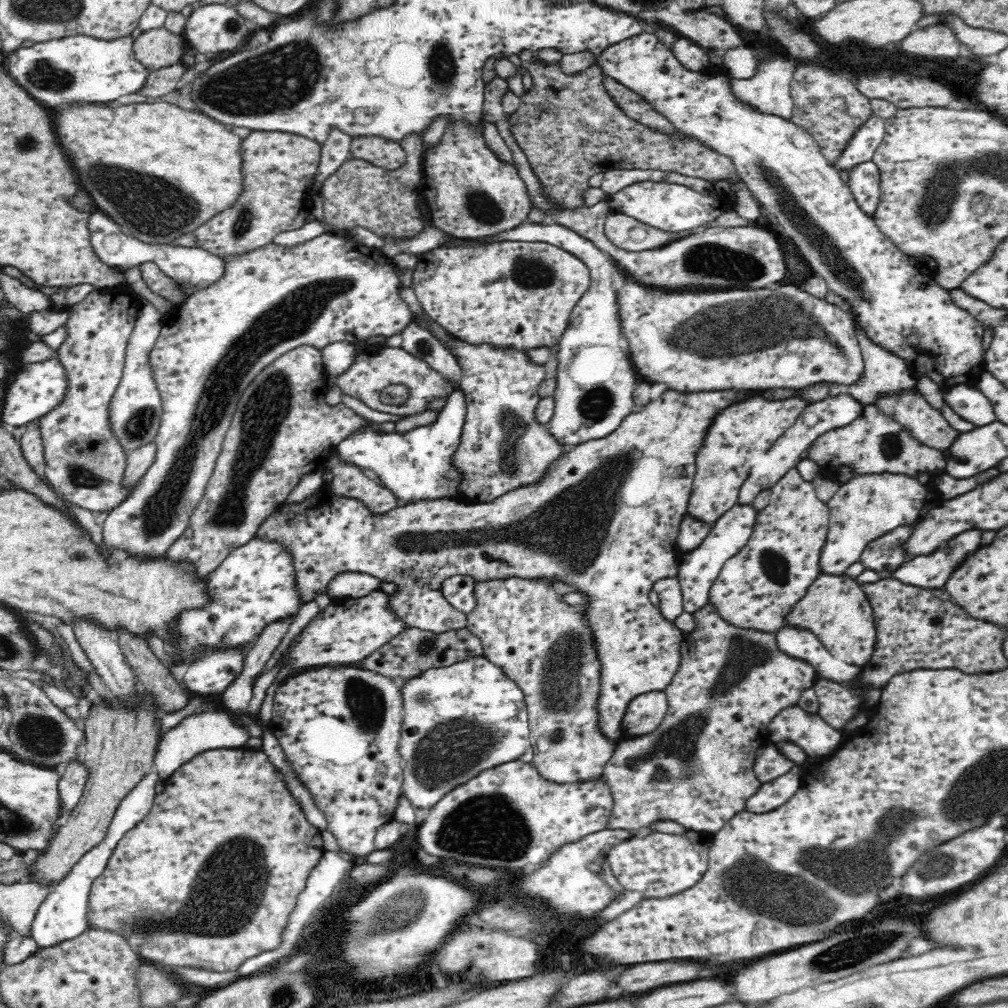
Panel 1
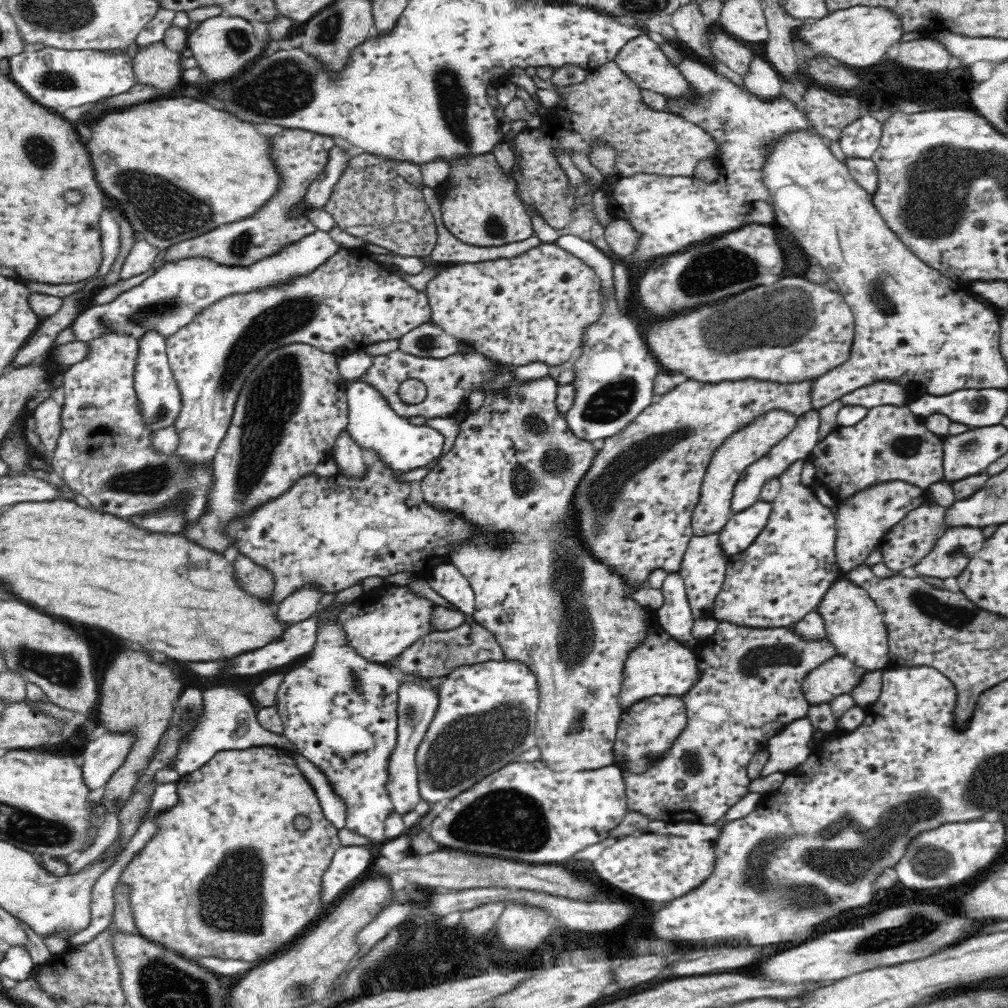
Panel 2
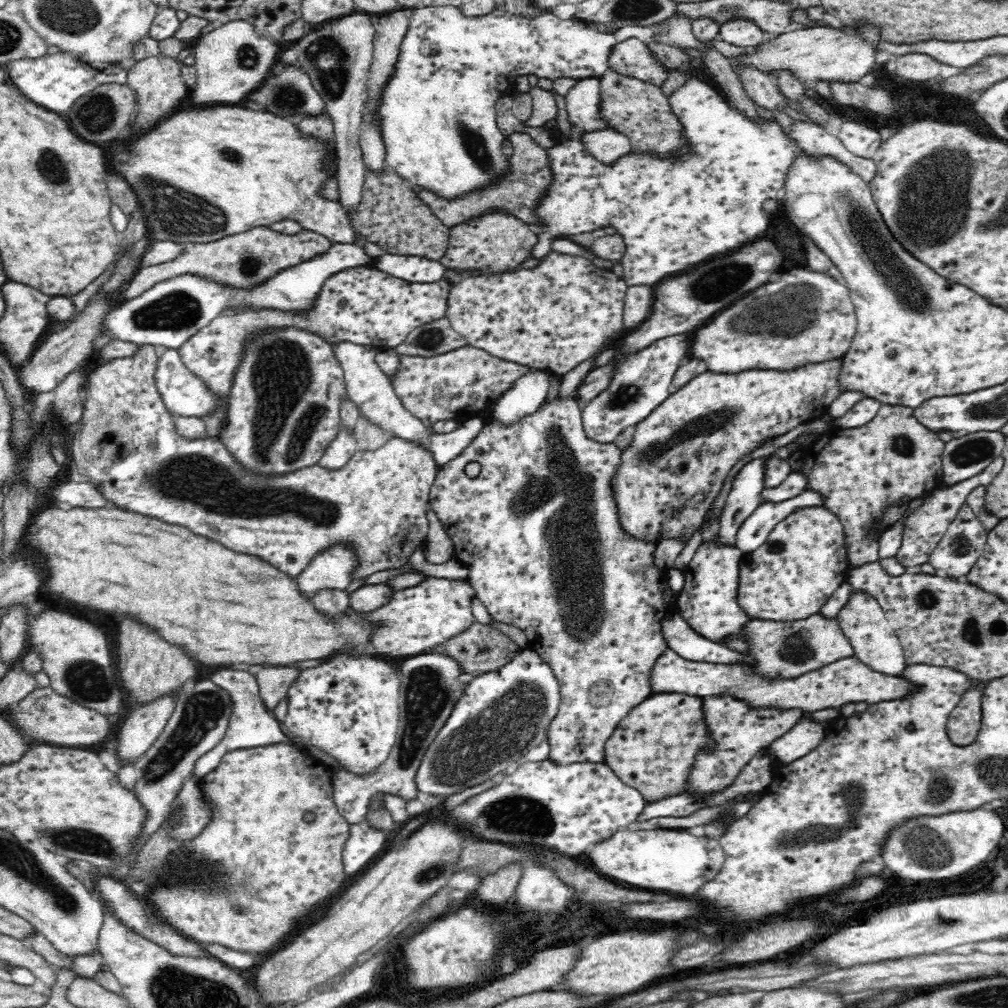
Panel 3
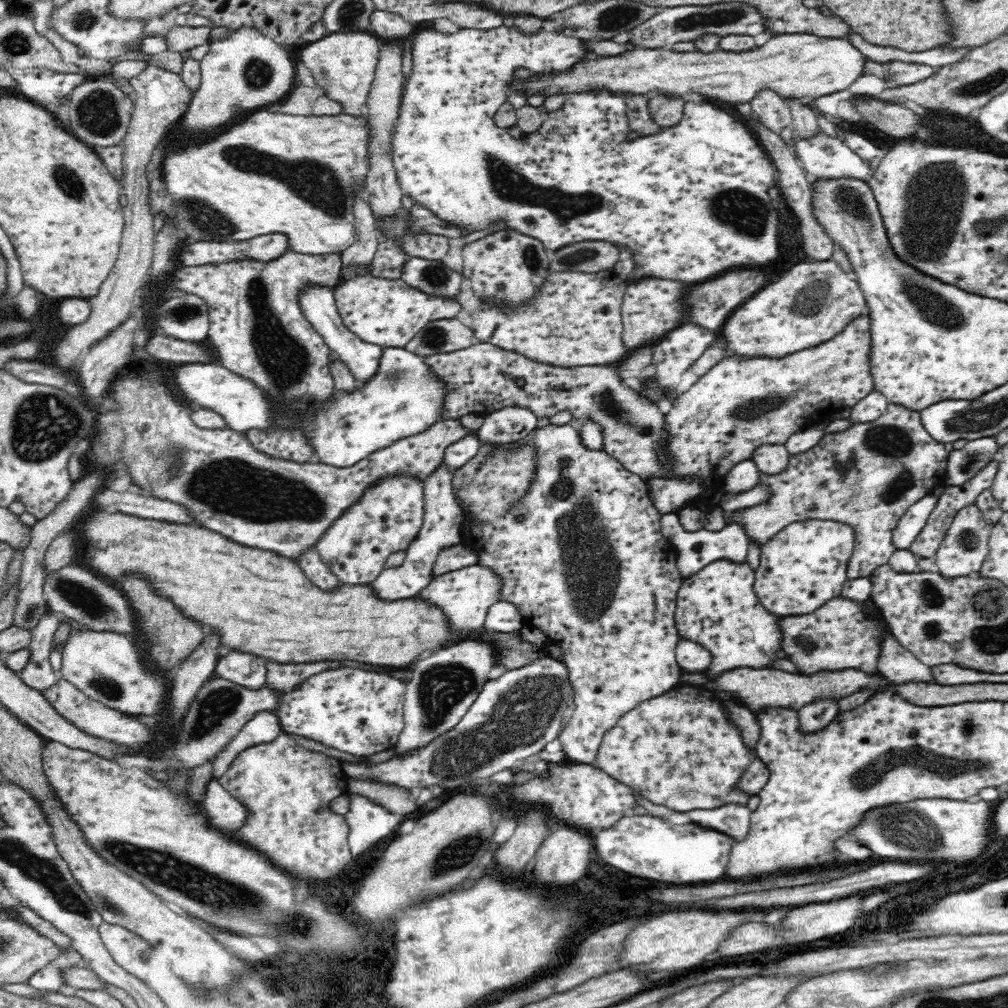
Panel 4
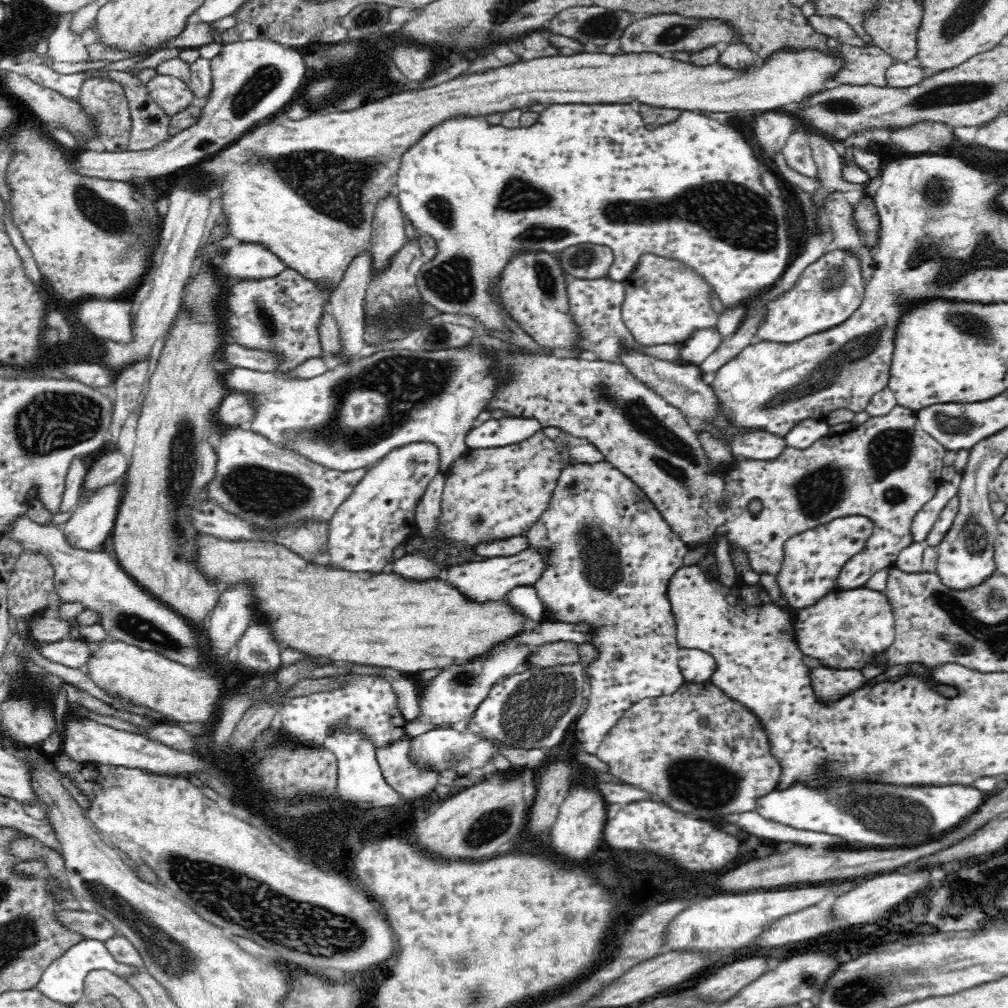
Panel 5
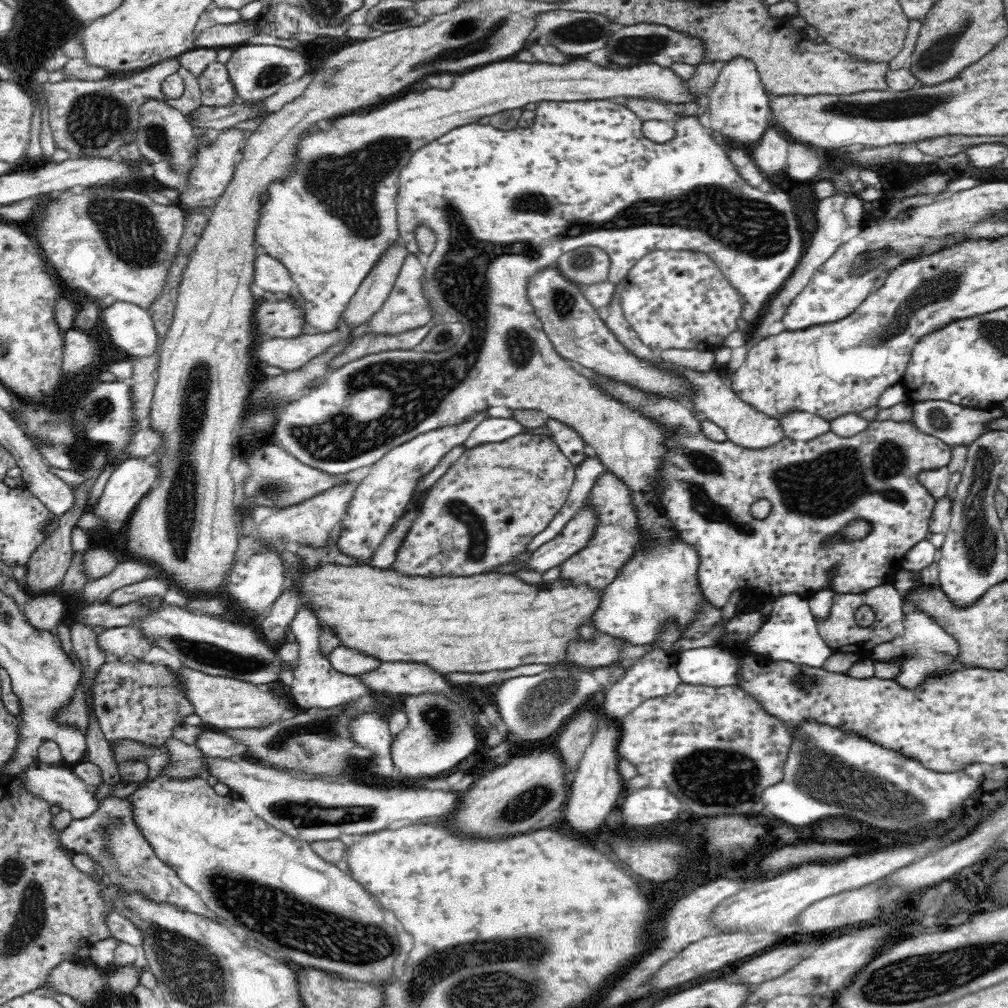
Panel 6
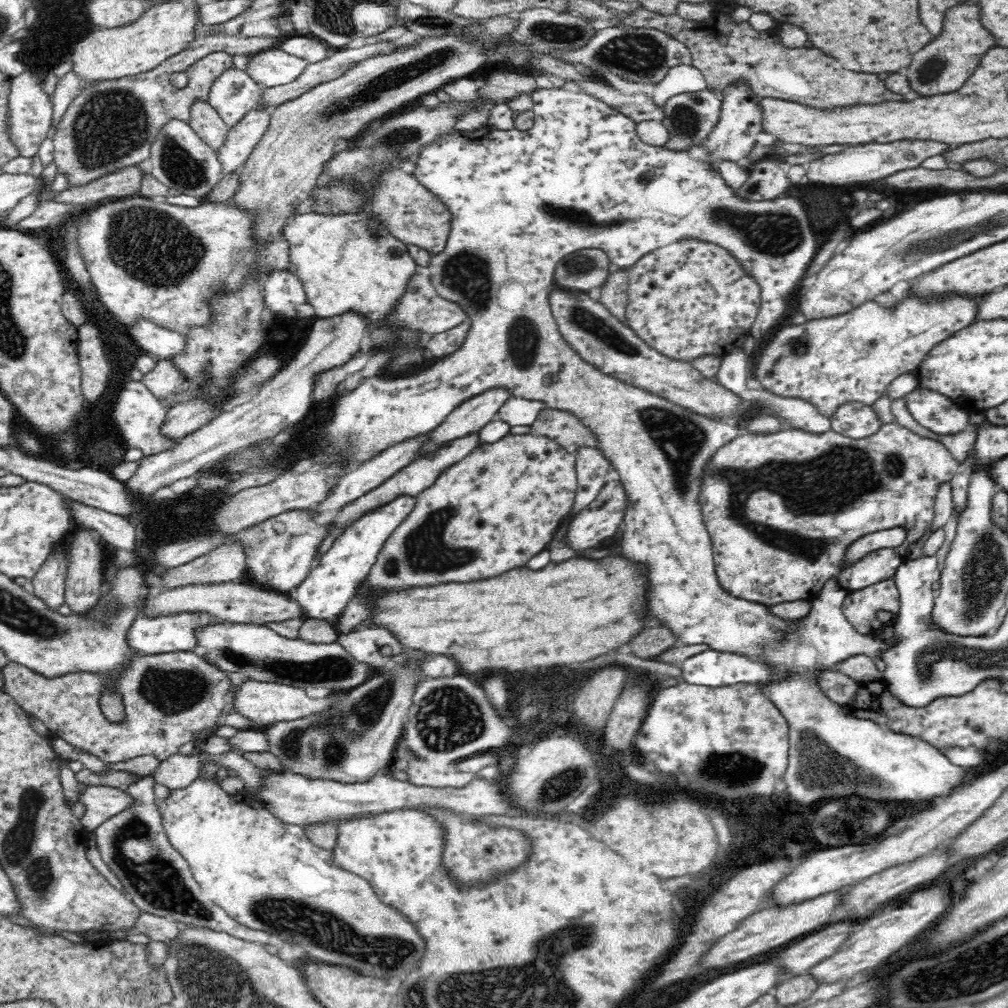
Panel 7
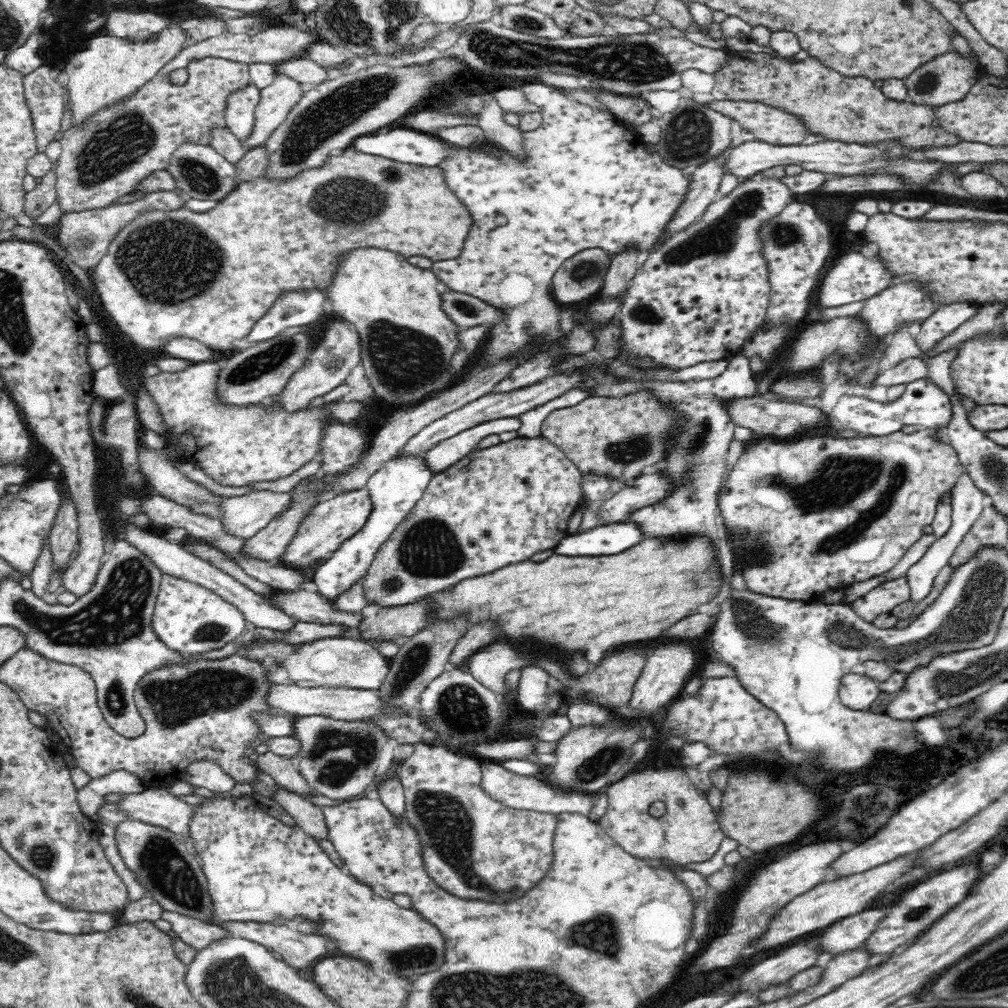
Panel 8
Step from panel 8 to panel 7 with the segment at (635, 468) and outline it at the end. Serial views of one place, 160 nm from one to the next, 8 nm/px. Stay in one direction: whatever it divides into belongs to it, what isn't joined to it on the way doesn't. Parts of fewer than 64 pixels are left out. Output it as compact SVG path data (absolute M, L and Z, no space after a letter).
M549 407L541 410L537 414L537 419L532 423L529 433L555 440L574 456L582 447L598 449L603 454L597 437L584 424L581 424L576 416L565 410Z

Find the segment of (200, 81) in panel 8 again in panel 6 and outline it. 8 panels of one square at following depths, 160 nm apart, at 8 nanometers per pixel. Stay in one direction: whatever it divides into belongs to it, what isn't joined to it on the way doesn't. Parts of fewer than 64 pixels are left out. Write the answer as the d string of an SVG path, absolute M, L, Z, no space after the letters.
M195 45L190 51L162 60L129 76L106 76L98 81L64 79L52 84L47 81L42 84L42 88L31 80L26 87L38 90L38 94L44 90L48 122L56 149L66 150L69 158L118 159L119 150L124 145L137 142L141 106L150 99L164 103L169 101L161 92L161 82L169 74L178 73L180 67L199 80L208 65L217 61L217 50L218 47L202 49Z

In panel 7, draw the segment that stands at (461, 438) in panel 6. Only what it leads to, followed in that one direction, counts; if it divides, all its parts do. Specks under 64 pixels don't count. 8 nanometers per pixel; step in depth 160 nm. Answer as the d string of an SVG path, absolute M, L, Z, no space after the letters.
M506 387L488 388L482 394L476 394L464 402L460 402L446 417L446 420L431 431L431 446L421 454L434 452L436 447L452 438L462 438L470 432L480 430L486 423L494 420L500 407L512 397L512 391Z

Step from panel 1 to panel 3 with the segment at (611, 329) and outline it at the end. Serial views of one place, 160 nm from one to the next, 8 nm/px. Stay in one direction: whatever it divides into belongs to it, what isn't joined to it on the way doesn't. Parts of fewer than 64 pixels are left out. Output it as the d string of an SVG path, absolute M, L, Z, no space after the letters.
M621 333L609 345L613 354L609 360L612 372L608 386L604 387L581 410L581 421L588 438L596 442L614 442L616 436L628 426L634 426L646 418L656 406L668 398L672 376L678 365L688 360L688 333L668 336L638 350L623 350L624 335Z

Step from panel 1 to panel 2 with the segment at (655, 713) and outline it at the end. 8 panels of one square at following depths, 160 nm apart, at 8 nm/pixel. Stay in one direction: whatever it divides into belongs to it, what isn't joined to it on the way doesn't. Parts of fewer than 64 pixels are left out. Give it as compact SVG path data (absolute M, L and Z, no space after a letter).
M652 695L629 706L620 716L615 743L615 762L627 762L636 774L644 770L649 758L662 754L684 730L685 706L678 695Z

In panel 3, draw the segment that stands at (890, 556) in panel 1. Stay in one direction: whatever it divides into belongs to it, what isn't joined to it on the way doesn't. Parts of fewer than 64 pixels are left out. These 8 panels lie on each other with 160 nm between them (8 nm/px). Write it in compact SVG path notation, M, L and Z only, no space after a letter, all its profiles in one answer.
M1002 455L994 458L984 470L967 478L962 482L947 486L945 488L936 488L926 496L923 496L922 504L912 509L903 519L901 519L900 546L895 554L900 566L908 570L912 566L921 566L928 563L930 553L936 548L942 535L946 532L948 525L954 520L957 510L961 504L965 503L966 495L976 486L986 486L992 482L992 479L1002 470L1004 466L1004 457Z

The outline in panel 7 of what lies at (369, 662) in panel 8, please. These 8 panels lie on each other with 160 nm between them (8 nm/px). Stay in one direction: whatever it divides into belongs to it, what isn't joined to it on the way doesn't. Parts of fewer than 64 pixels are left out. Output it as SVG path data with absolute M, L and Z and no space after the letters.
M205 624L197 628L193 636L197 637L194 652L198 656L206 657L225 673L244 674L260 682L277 682L300 689L329 688L331 691L348 692L376 674L369 664L358 662L338 641L314 644L301 638L286 638L264 625Z

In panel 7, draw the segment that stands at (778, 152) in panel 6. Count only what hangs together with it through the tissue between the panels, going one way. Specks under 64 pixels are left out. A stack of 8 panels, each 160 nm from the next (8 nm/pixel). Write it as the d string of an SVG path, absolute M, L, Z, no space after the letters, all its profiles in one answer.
M768 157L758 161L755 168L749 170L747 180L735 193L752 202L769 201L784 196L791 184L781 158Z

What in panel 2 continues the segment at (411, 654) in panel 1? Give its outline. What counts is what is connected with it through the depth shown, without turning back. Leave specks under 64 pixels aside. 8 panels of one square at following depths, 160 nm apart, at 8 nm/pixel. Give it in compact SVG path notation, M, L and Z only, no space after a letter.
M474 621L462 624L454 630L446 632L430 632L414 639L410 646L400 651L398 656L386 661L389 668L396 668L398 672L404 672L407 676L429 679L434 676L444 676L448 671L457 666L473 665L488 660L503 660L500 645L494 637Z

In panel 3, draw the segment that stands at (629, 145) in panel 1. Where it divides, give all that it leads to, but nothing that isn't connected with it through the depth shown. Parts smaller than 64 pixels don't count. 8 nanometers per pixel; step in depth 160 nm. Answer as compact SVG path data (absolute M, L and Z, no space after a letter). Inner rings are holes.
M610 66L598 79L597 117L606 129L620 132L630 140L631 154L651 154L652 157L673 162L682 160L680 150L684 146L684 138L687 137L686 131L670 109L667 96L661 87L620 74ZM512 132L507 136L512 155L508 158L508 166L504 166L504 172L483 187L470 189L457 197L444 197L436 191L422 188L418 197L428 204L434 214L450 228L456 223L464 222L473 215L480 214L488 209L504 209L508 213L515 214L522 221L538 228L543 224L543 218L536 213L540 202L547 196L555 181L555 171L552 170L552 161L548 150L540 147L530 136L524 132Z

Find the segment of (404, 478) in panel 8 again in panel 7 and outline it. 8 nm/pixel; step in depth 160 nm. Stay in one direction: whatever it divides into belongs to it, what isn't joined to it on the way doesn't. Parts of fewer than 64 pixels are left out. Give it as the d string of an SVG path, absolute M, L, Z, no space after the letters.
M400 494L392 502L378 506L348 524L336 537L334 544L318 558L308 576L296 587L295 599L303 608L304 620L308 618L332 620L334 616L340 615L353 597L358 584L366 581L366 576L377 561L382 545L408 516L414 505L414 496Z

